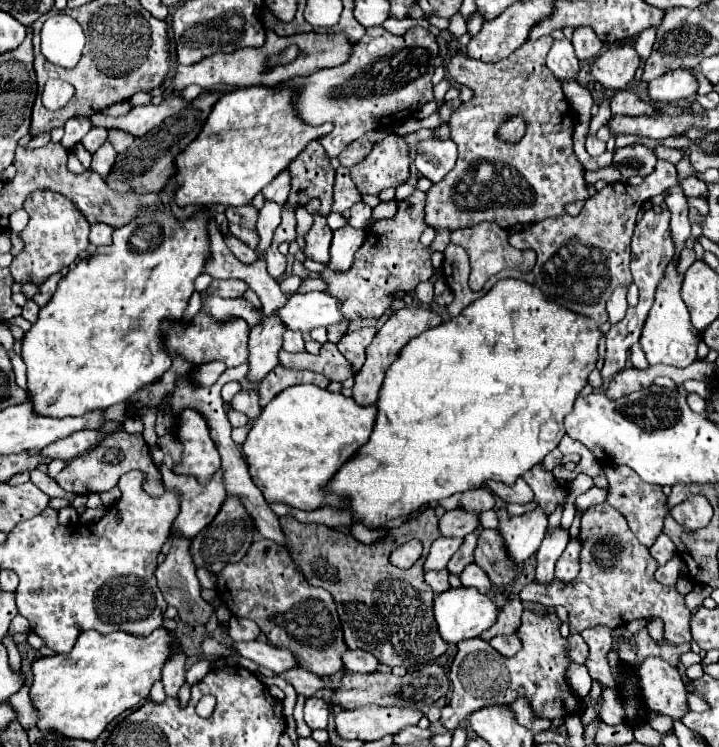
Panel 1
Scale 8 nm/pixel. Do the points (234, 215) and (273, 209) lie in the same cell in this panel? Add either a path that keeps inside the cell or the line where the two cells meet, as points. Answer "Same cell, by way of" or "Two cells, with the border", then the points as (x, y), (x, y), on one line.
Two cells, with the border (256, 250), (259, 247), (260, 242), (260, 236), (257, 230), (257, 222), (259, 219), (260, 211)

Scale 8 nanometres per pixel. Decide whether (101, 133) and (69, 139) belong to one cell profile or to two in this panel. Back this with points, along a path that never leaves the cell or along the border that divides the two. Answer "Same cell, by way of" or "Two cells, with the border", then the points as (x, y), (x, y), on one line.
Two cells, with the border (81, 142), (81, 140), (83, 140), (83, 138), (87, 135), (87, 132), (91, 130), (92, 126)

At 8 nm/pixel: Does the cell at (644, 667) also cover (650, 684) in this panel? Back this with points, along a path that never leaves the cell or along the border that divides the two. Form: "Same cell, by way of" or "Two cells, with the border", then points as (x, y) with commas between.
Same cell, by way of (648, 676)

